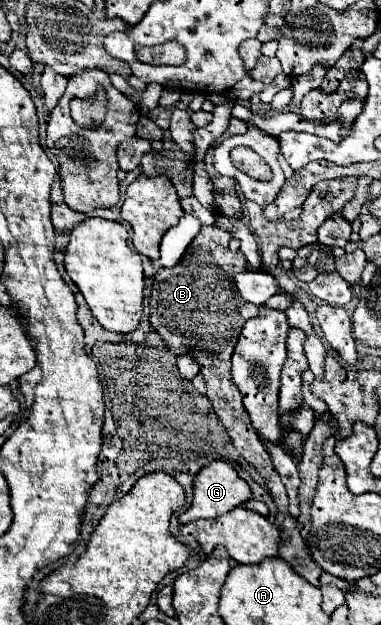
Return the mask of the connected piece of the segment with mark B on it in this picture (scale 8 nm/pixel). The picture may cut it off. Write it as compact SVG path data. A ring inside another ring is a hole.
M218 225L202 227L202 233L190 243L186 249L186 255L182 257L182 263L178 267L162 267L154 277L152 277L152 287L148 293L150 299L150 325L152 329L160 335L160 339L174 351L174 357L180 355L190 355L192 359L198 361L200 371L206 379L206 389L208 389L208 399L212 401L212 407L216 415L222 419L228 435L232 437L234 447L238 453L256 467L256 471L264 477L266 487L270 489L270 495L278 507L278 515L274 525L280 529L282 541L280 541L280 555L292 563L292 567L312 585L322 587L326 583L340 587L342 591L350 589L350 581L338 579L332 575L326 575L318 563L312 561L312 555L304 543L304 539L298 533L296 519L288 515L288 495L284 489L284 483L280 481L280 475L274 471L274 465L270 463L270 455L266 455L266 449L262 441L258 439L250 419L246 417L244 405L242 405L242 395L234 387L232 381L232 365L230 357L236 347L236 339L240 335L242 323L248 317L258 315L260 307L254 303L246 303L238 291L234 291L234 281L232 277L238 271L248 271L248 261L242 253L232 253L228 249L232 235Z

